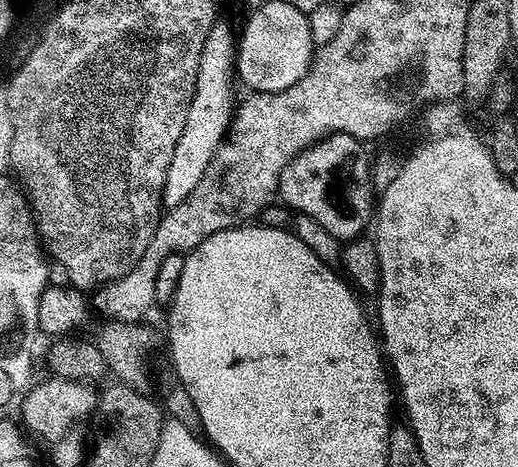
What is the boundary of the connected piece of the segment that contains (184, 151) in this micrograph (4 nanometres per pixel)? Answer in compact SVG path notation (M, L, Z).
M217 22L206 37L201 52L201 64L197 74L197 84L193 104L189 108L185 131L177 140L169 169L166 172L165 187L162 188L162 207L171 209L181 204L205 174L220 144L230 130L233 117L231 102L231 78L235 76L235 34L223 22Z

